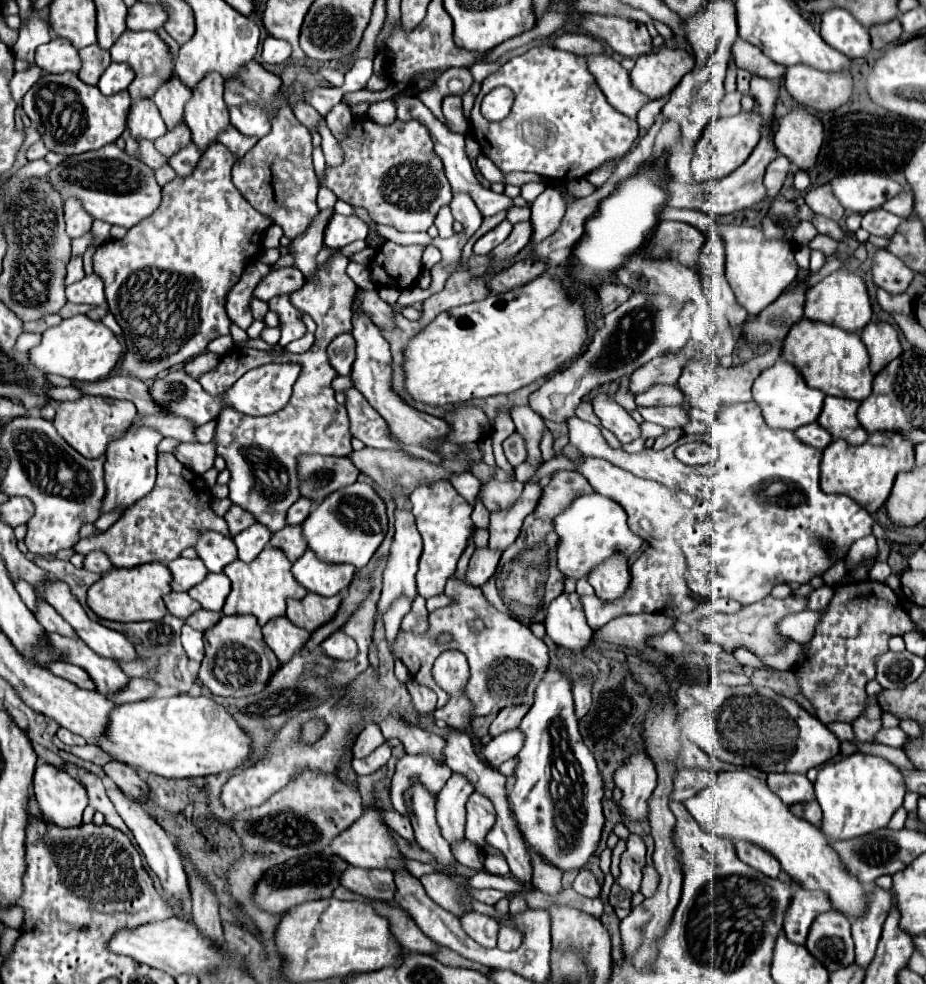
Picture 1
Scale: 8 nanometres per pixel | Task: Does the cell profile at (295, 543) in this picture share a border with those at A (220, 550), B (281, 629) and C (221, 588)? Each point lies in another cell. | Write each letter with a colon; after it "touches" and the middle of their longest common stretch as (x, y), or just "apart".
A: apart
B: apart
C: apart

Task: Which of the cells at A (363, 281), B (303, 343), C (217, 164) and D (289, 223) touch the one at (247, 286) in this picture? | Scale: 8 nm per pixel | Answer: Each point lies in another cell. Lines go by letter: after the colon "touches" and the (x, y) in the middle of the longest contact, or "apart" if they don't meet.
A: apart
B: apart
C: touches (232, 286)
D: apart

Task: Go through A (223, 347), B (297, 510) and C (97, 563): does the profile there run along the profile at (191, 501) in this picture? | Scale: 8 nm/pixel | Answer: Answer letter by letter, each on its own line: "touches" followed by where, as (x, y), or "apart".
A: apart
B: apart
C: touches (104, 553)

